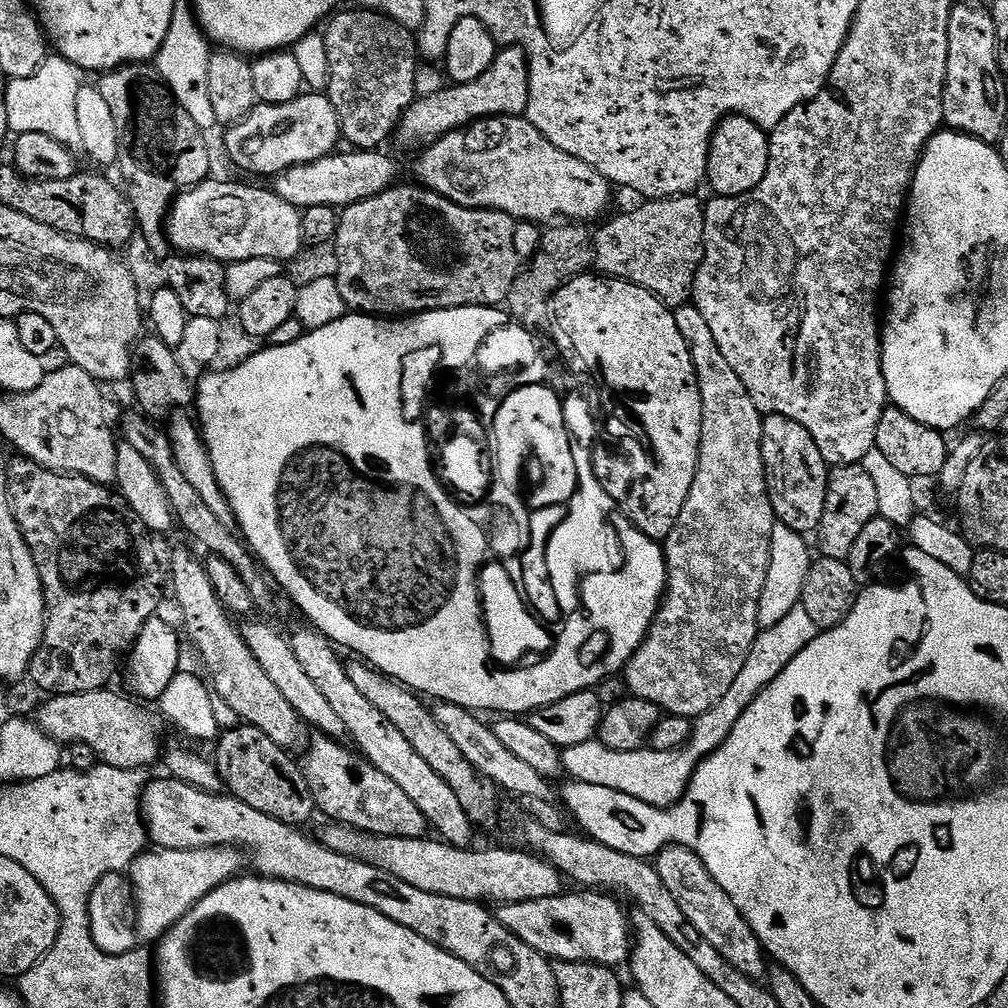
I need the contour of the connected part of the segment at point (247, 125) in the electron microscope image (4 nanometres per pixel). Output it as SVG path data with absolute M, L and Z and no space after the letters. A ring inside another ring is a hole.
M302 94L294 102L285 104L257 103L256 109L240 123L231 125L224 136L224 148L228 156L244 172L253 172L256 176L275 178L287 168L299 164L313 164L323 156L333 155L337 151L337 144L342 139L340 123L334 106L324 94Z

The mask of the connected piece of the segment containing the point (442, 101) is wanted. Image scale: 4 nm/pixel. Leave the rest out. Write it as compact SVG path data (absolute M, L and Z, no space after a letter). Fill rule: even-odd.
M504 46L497 51L494 62L482 78L465 84L452 84L442 94L430 94L430 98L418 98L406 110L400 120L398 140L408 148L423 149L446 134L467 128L474 120L486 120L489 116L518 116L527 113L530 90L530 66L523 48Z

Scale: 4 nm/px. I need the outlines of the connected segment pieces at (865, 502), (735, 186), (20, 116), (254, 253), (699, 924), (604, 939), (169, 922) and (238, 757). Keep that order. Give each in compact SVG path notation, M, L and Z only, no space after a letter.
M861 463L842 464L833 467L828 474L826 490L826 510L818 529L820 536L820 556L829 556L835 560L847 561L850 550L854 550L854 541L862 530L876 516L879 516L877 487Z
M727 116L712 135L708 155L707 187L713 188L716 196L741 196L754 189L766 178L770 162L769 133L745 116Z
M59 54L49 55L38 71L28 78L13 79L8 86L7 111L13 133L50 134L73 150L83 149L82 130L78 126L78 90L82 70Z
M209 178L176 197L172 211L166 217L166 240L169 245L173 244L176 247L173 249L177 253L208 256L225 265L237 264L250 258L270 258L287 262L306 248L302 238L300 214L301 209L290 206L290 202L286 202L271 187L247 188L244 184L231 184L228 180Z
M673 844L670 848L663 848L654 863L666 890L674 894L674 902L682 906L689 924L706 938L706 942L710 942L710 946L714 946L714 950L718 950L718 954L722 954L722 958L726 958L726 962L730 962L730 966L734 966L734 970L757 982L763 981L768 975L770 960L760 945L760 939L754 930L750 930L730 896L714 881L702 860L689 848Z
M600 890L572 891L576 892L569 891L554 898L542 898L538 902L502 904L495 909L494 915L502 922L502 926L506 926L506 930L513 932L535 952L548 957L549 961L627 965L632 954L633 929L630 927L629 917L624 917L624 912L620 909L621 901Z
M162 848L159 850L146 850L143 855L132 863L132 867L128 869L126 873L126 879L128 879L128 896L136 903L136 909L132 912L132 917L129 920L104 920L104 891L103 887L95 888L92 891L92 897L90 898L90 935L94 938L94 942L98 946L99 952L105 952L110 954L113 958L119 958L126 952L135 952L141 946L148 946L144 944L155 945L161 938L167 936L169 930L171 930L176 923L185 916L185 914L191 910L196 903L202 898L206 898L206 894L210 894L218 886L225 884L227 880L239 877L241 873L245 871L244 860L242 857L241 849L239 848L199 848L198 850L170 850L169 848Z
M241 723L239 726L221 731L215 741L216 756L214 763L222 778L224 788L236 796L246 806L254 806L261 814L270 814L270 818L278 818L278 822L286 822L293 826L304 826L317 811L312 801L310 786L304 777L304 769L296 764L291 755L285 752L262 730L253 724Z

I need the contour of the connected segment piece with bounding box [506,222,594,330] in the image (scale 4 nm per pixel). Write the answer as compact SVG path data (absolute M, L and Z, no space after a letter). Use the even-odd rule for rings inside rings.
M564 222L549 228L543 233L540 249L527 261L526 267L517 276L506 301L507 311L513 321L521 324L525 330L548 327L551 329L554 324L552 299L556 292L575 276L585 275L594 264L593 237L584 229L587 227L583 223Z

